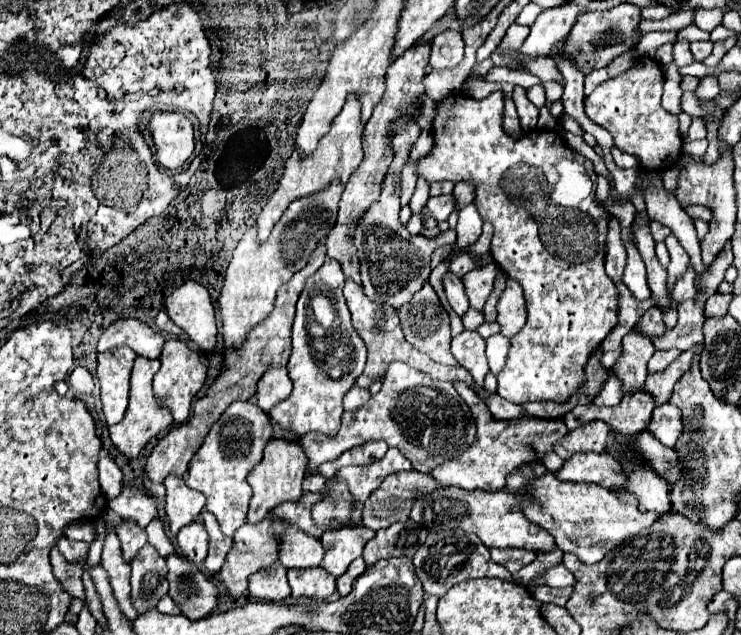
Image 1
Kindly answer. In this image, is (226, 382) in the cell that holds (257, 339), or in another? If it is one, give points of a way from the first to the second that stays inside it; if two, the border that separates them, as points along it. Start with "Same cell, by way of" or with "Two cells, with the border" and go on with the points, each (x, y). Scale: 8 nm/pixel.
Same cell, by way of (243, 361)

